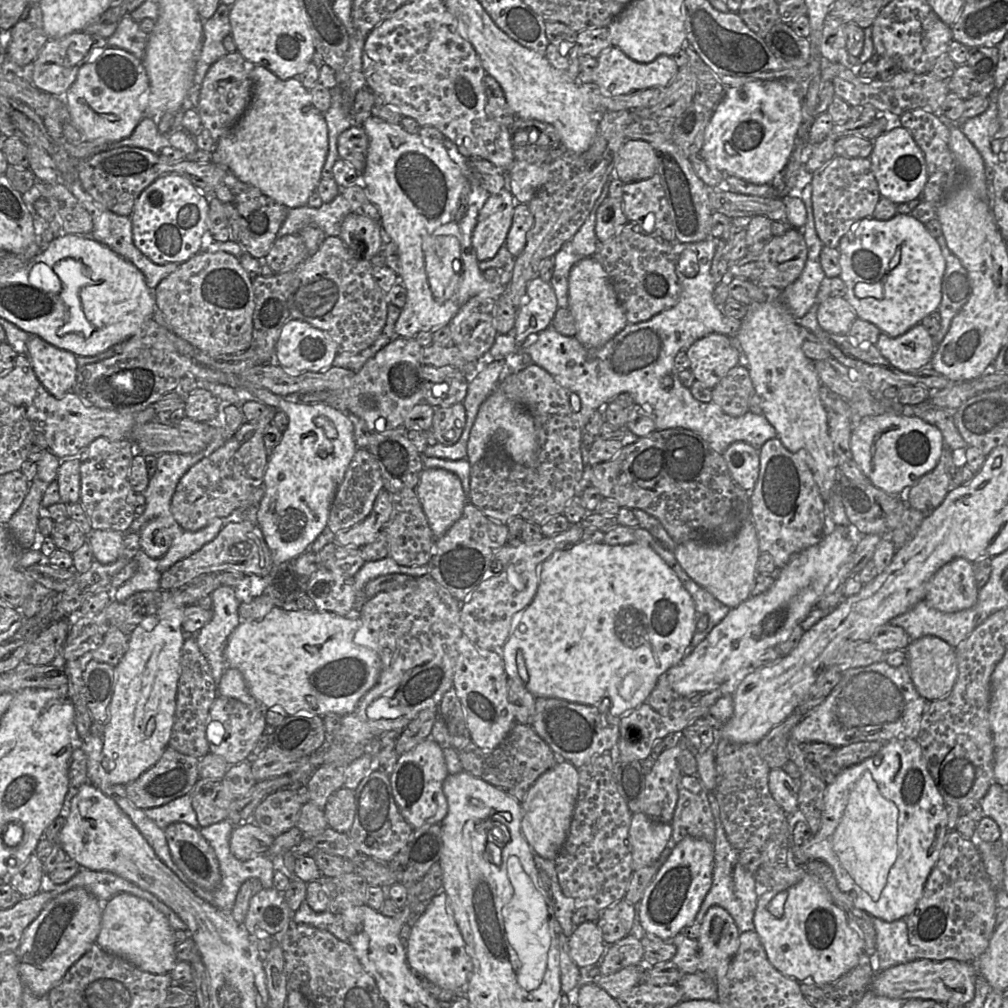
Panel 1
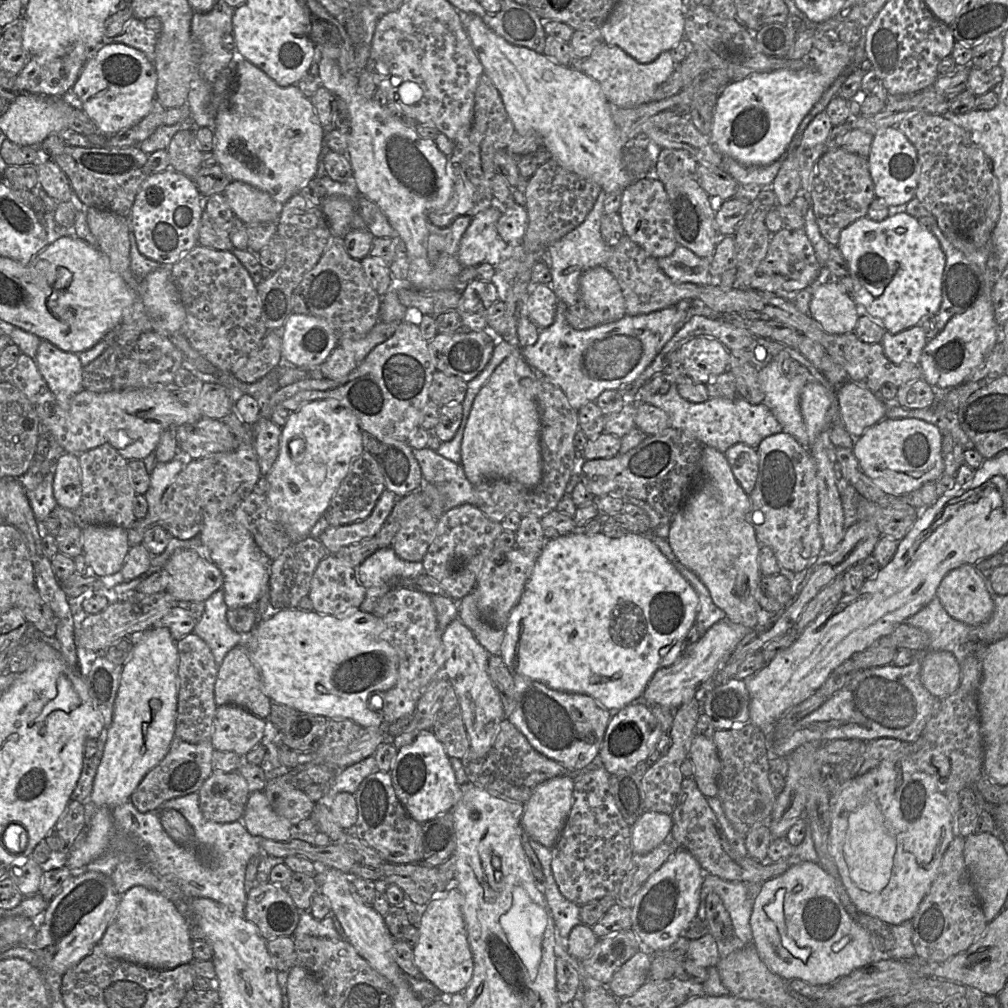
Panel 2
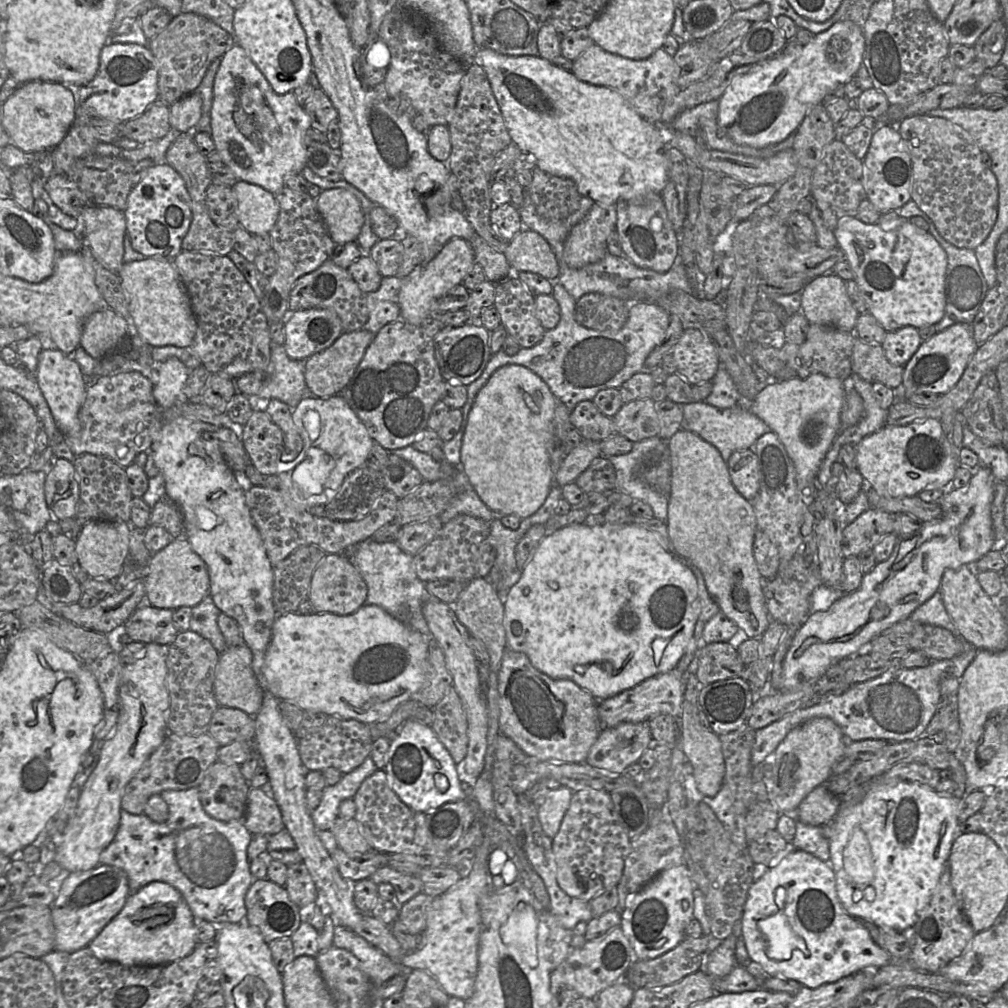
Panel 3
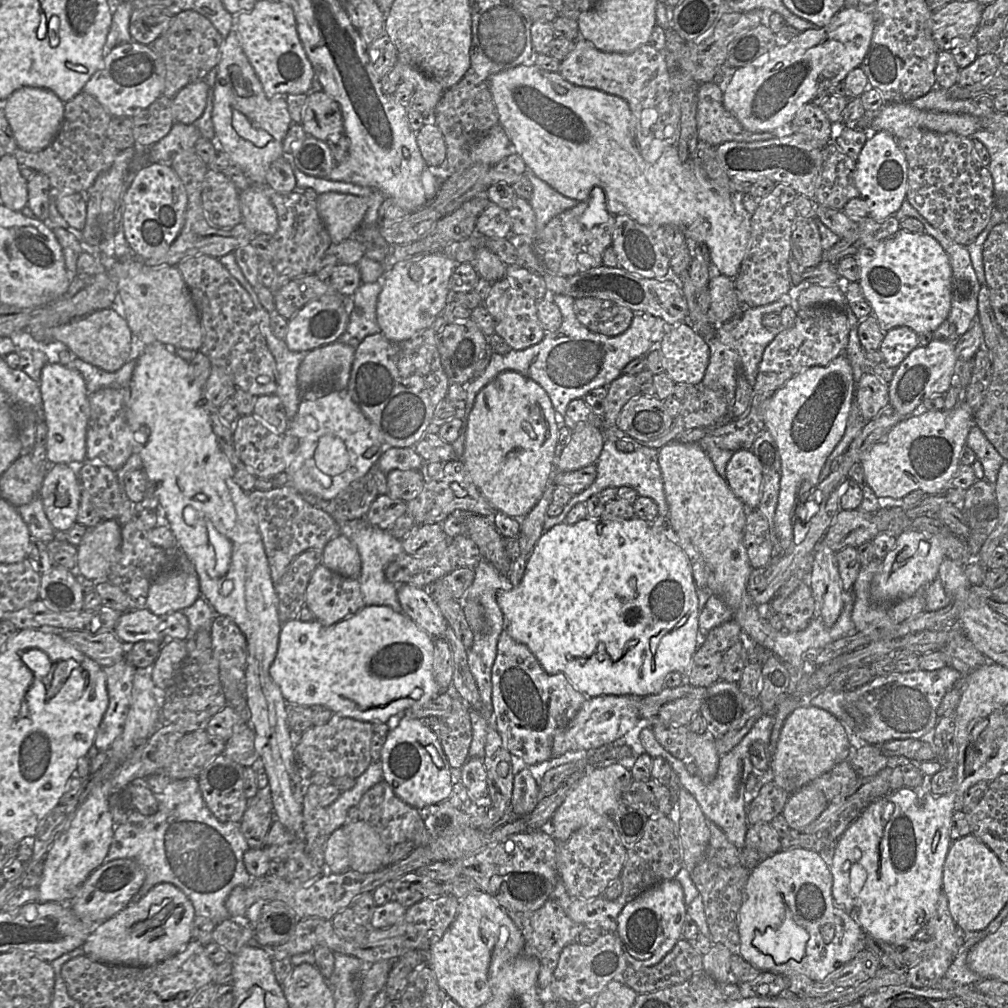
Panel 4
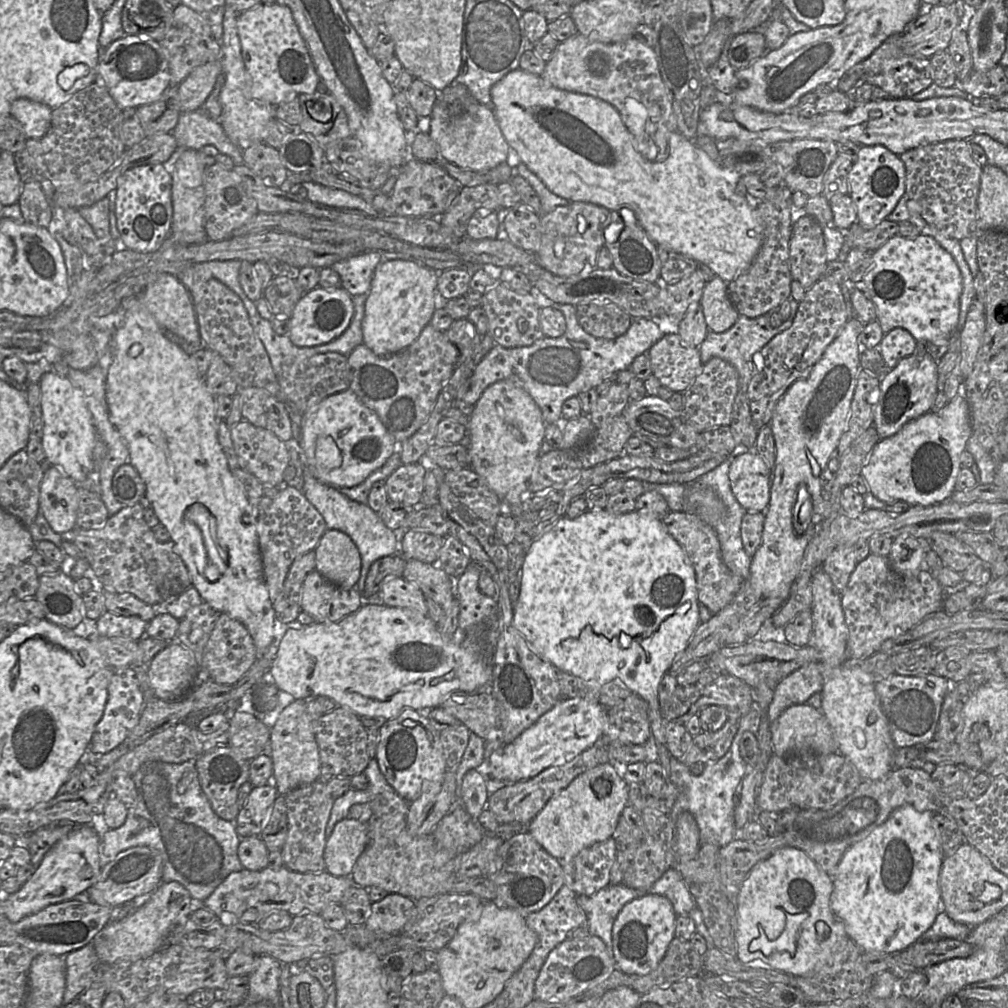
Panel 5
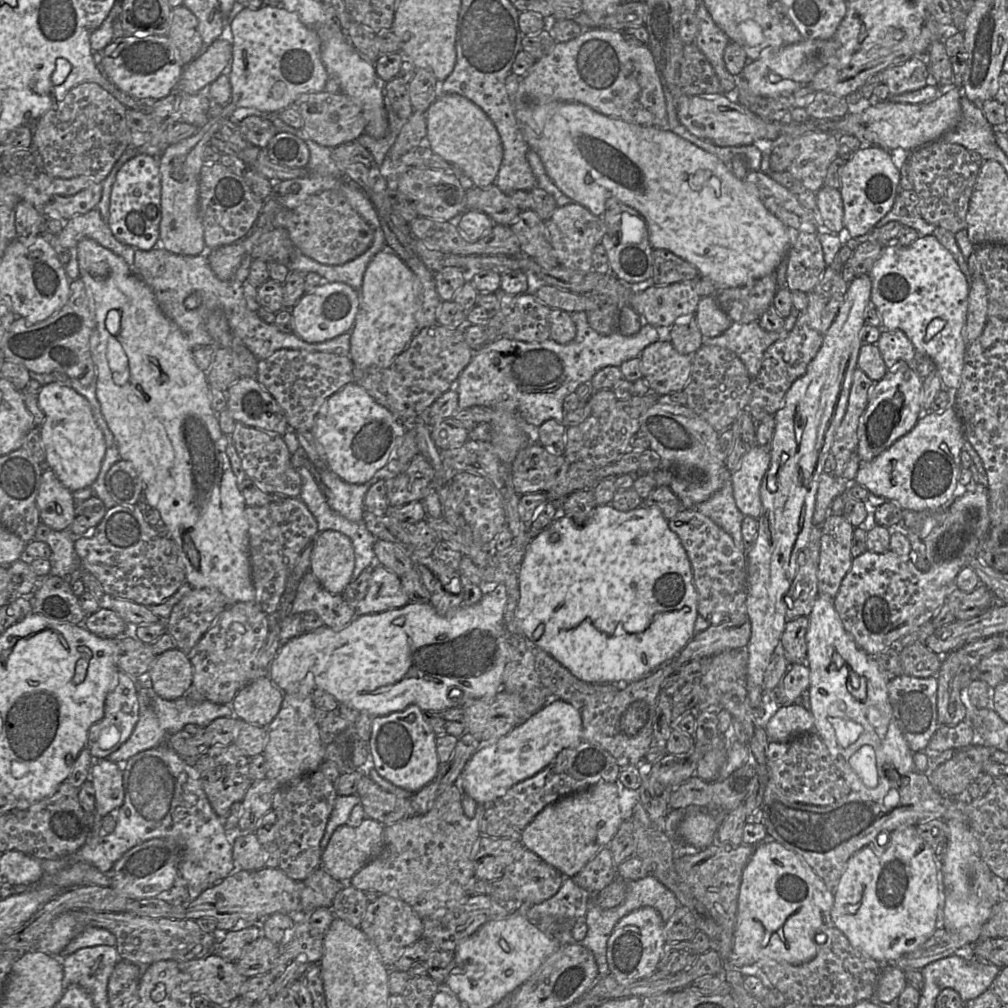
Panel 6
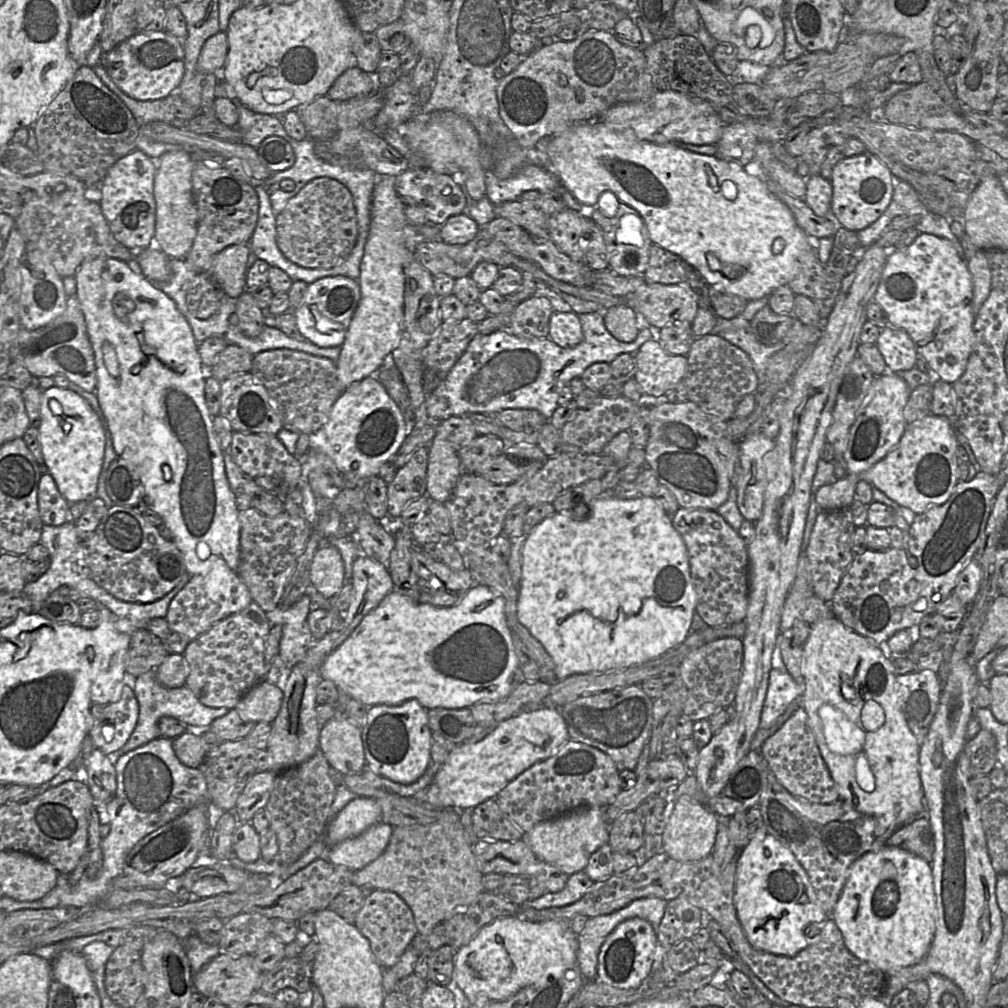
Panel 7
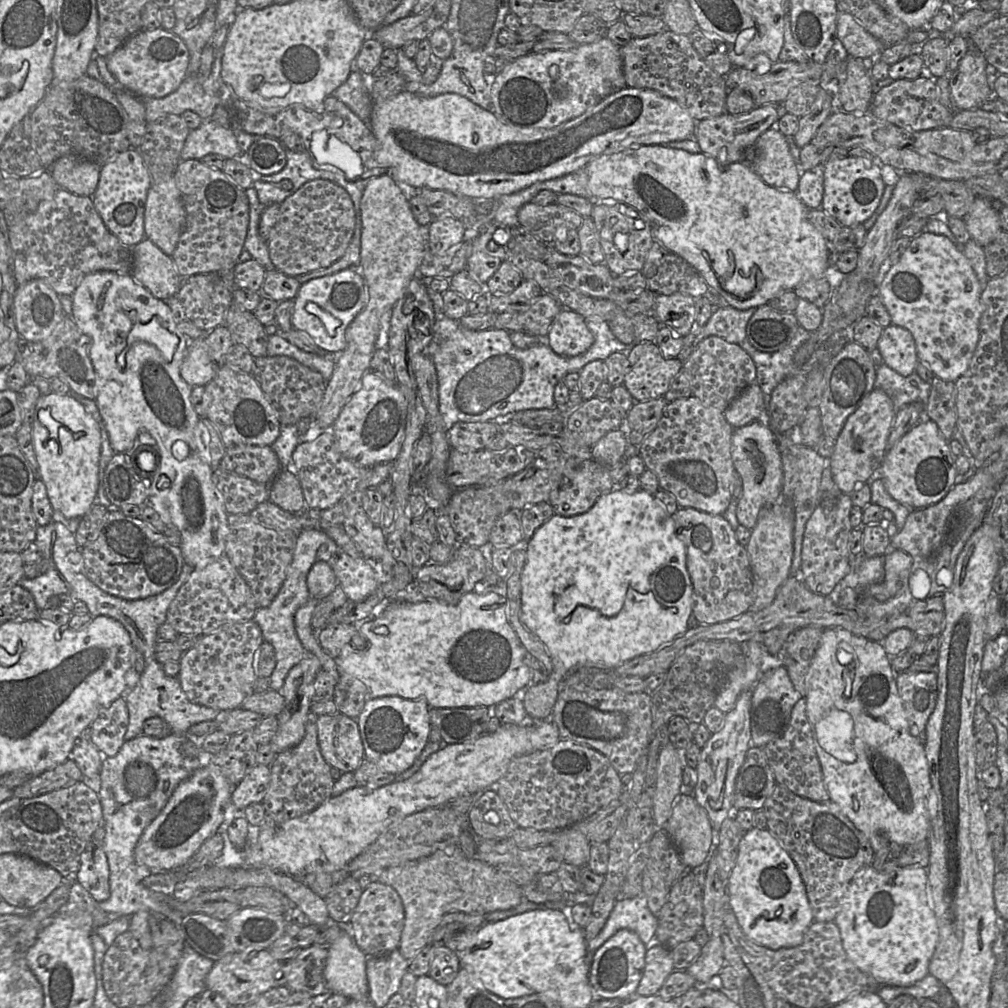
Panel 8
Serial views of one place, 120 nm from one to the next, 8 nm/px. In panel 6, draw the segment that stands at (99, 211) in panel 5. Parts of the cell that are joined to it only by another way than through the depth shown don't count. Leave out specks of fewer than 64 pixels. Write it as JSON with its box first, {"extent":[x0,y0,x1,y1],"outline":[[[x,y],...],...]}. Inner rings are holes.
{"extent":[56,208,136,268],"outline":[[[97,208],[62,221],[64,222],[63,230],[56,235],[56,238],[59,244],[69,250],[70,260],[78,256],[79,241],[83,238],[90,238],[122,257],[132,268],[136,249],[120,242],[113,235]]]}

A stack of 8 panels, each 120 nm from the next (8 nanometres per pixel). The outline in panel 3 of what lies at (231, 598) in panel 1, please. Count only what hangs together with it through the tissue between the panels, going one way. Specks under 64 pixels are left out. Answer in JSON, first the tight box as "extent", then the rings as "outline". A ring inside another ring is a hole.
{"extent":[189,595,227,654],"outline":[[[207,595],[199,604],[192,607],[189,629],[206,638],[221,654],[226,650],[227,644],[217,622],[220,613],[212,597]]]}

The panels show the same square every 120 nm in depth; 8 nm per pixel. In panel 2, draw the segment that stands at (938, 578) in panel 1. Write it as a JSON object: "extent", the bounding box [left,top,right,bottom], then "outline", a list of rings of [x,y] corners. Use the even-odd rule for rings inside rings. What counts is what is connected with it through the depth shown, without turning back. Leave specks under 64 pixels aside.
{"extent":[936,564,994,625],"outline":[[[972,564],[949,571],[942,578],[936,596],[952,618],[968,625],[986,622],[994,610],[986,579]]]}

